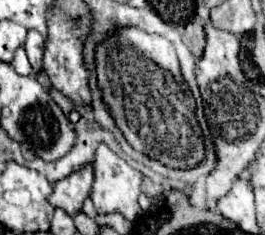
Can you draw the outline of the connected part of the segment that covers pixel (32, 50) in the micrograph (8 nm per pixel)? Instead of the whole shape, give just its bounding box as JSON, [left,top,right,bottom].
[24,29,44,73]

